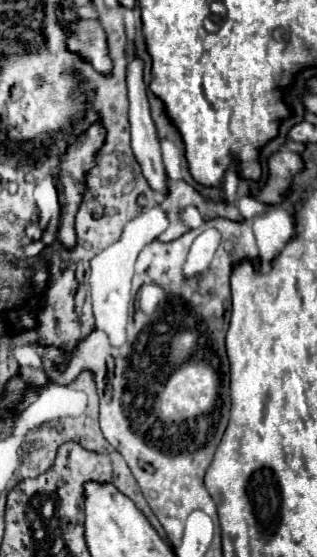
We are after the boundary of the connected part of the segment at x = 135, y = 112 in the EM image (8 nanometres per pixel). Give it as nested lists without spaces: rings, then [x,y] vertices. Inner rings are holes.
[[[133,58],[127,66],[127,88],[129,88],[129,122],[131,122],[131,148],[135,154],[135,160],[141,164],[143,176],[149,182],[149,186],[157,192],[157,194],[167,194],[167,170],[163,164],[163,156],[161,156],[161,146],[159,146],[159,138],[155,134],[155,126],[151,120],[151,112],[149,112],[149,100],[147,100],[147,88],[143,82],[143,62]]]

